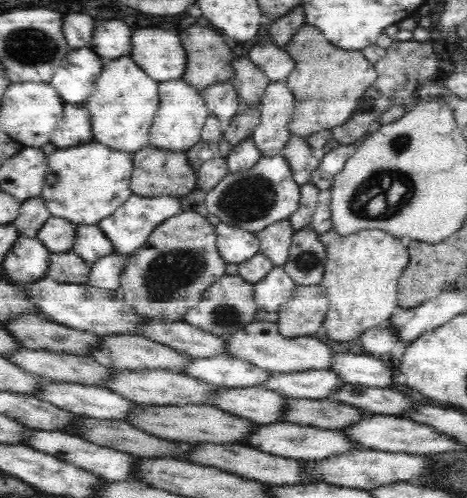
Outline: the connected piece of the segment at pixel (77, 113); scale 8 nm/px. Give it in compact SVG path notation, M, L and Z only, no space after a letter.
M65 104L63 119L52 131L50 142L57 148L67 148L92 140L91 111L84 104Z

